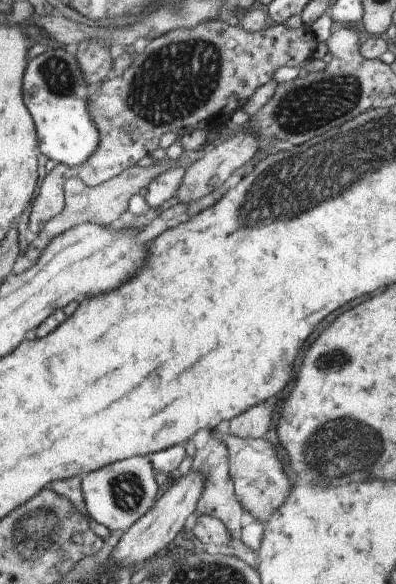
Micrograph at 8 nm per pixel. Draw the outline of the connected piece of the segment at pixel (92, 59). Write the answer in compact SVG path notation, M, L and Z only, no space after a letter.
M86 41L86 43L78 46L75 54L80 61L80 67L84 71L88 85L102 83L109 77L115 58L110 53L111 49L108 45L102 45L96 41L94 43Z

